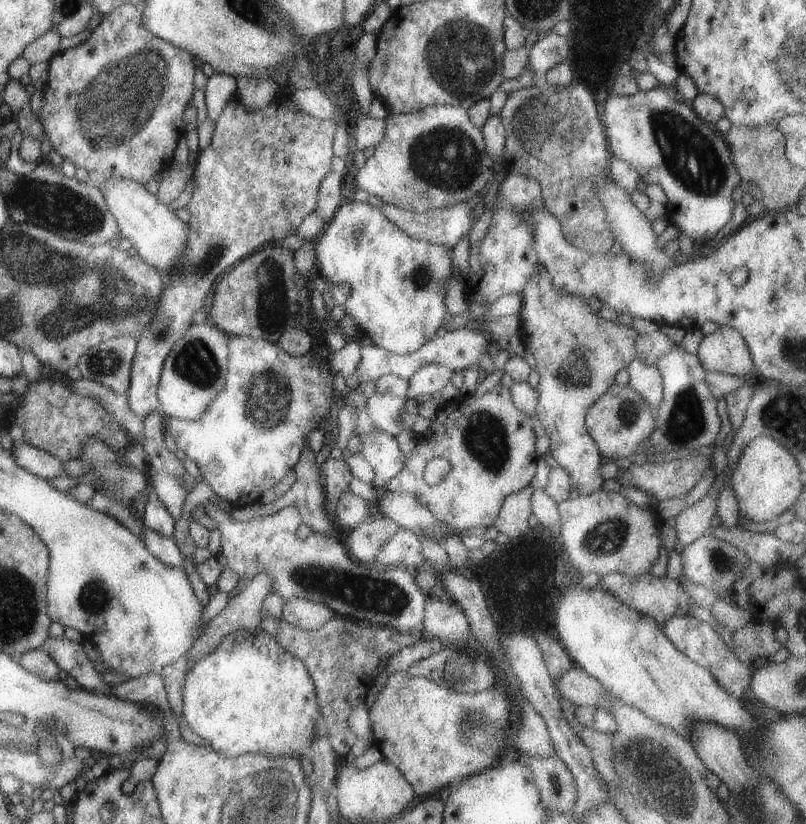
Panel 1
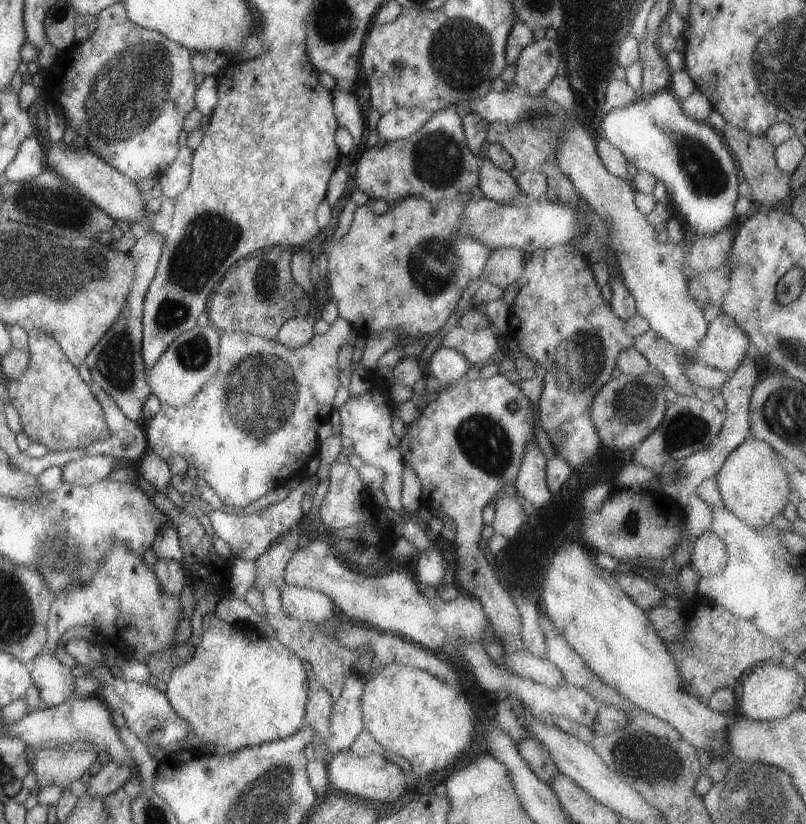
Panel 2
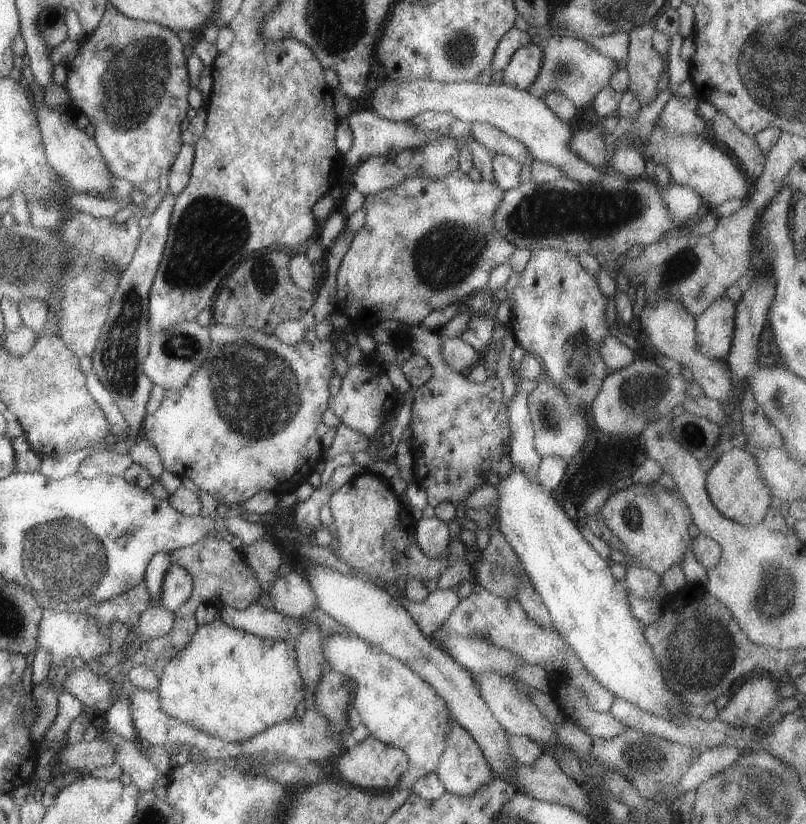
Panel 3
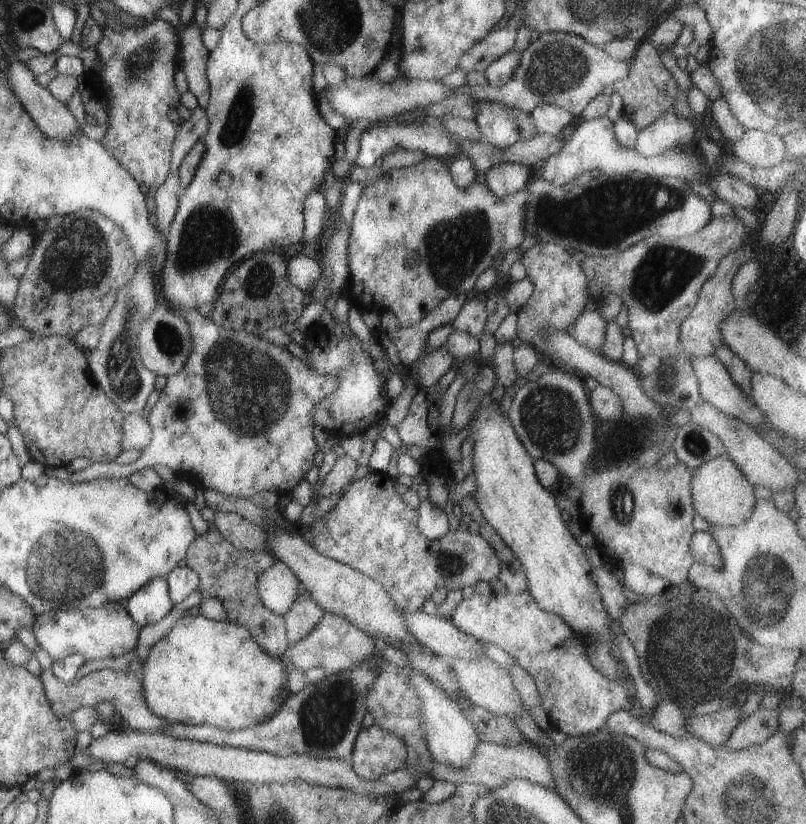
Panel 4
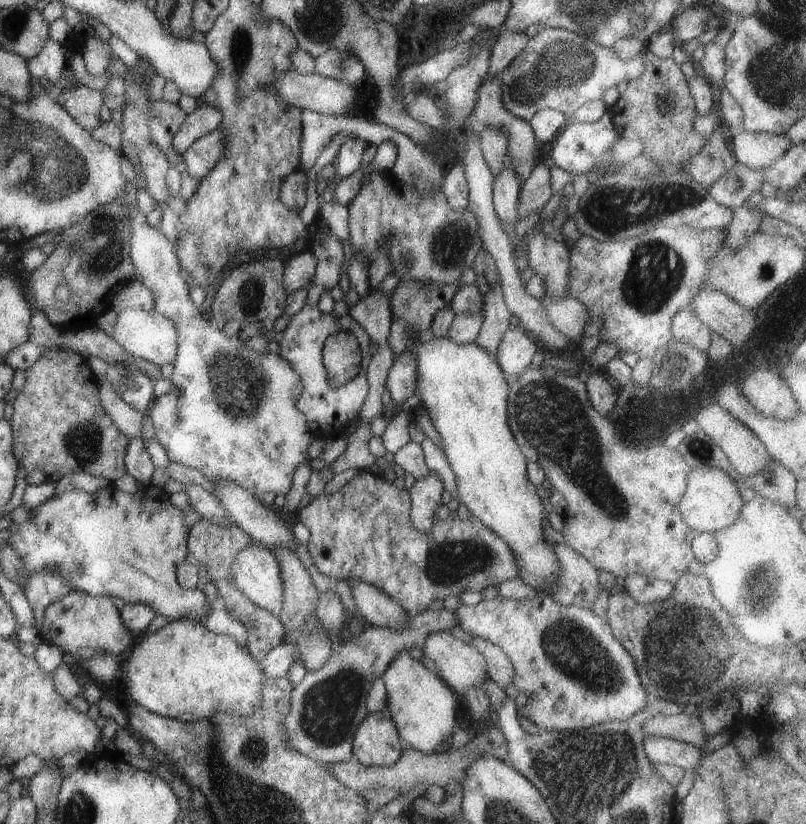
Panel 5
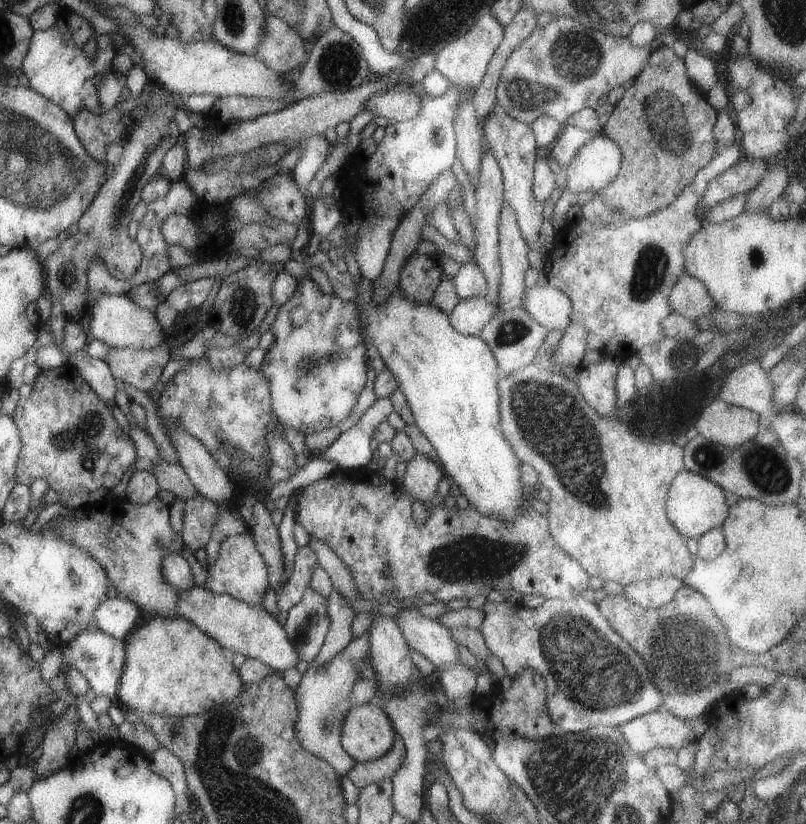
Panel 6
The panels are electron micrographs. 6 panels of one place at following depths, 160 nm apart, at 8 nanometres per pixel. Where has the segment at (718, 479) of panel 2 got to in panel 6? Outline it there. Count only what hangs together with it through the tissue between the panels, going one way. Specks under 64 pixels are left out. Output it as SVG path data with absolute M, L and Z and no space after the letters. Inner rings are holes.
M684 468L670 482L665 500L665 512L673 528L684 538L699 538L708 530L720 527L728 515L725 491L714 482Z

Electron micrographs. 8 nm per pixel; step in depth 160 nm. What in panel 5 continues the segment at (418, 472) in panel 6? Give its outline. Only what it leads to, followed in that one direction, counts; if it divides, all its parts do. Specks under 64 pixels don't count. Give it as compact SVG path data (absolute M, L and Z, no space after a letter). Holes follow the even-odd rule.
M427 471L407 490L410 496L410 523L414 529L427 532L436 521L435 513L442 509L442 482L435 473Z

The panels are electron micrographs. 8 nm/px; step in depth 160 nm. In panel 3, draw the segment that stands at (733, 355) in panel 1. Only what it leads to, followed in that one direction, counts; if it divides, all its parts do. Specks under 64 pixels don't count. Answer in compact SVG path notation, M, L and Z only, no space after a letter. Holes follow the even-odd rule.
M721 296L694 318L696 345L703 356L724 360L731 348L733 317L734 302Z

